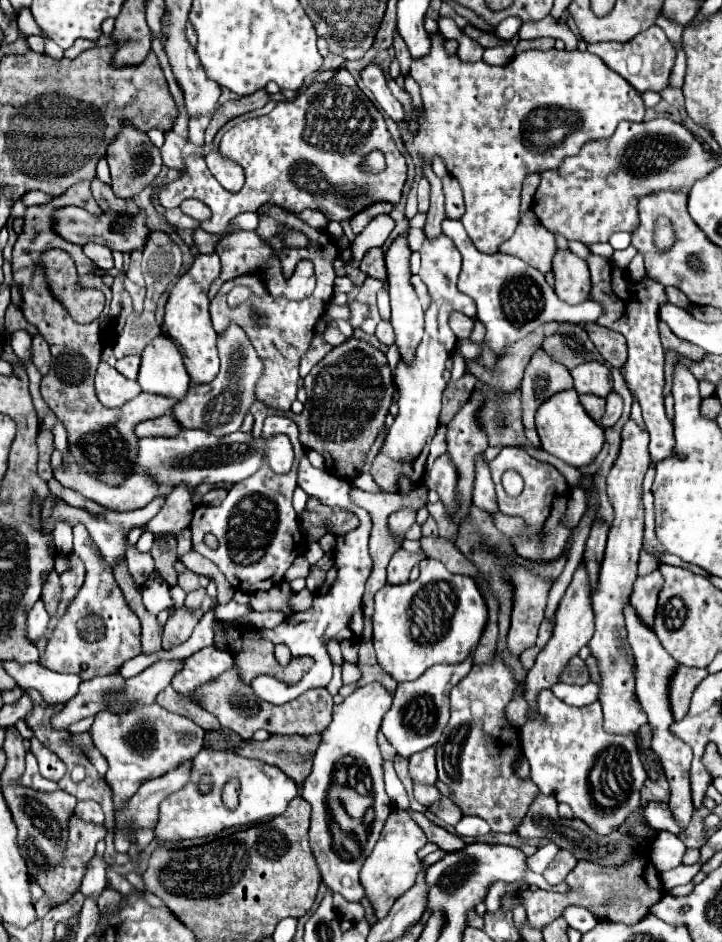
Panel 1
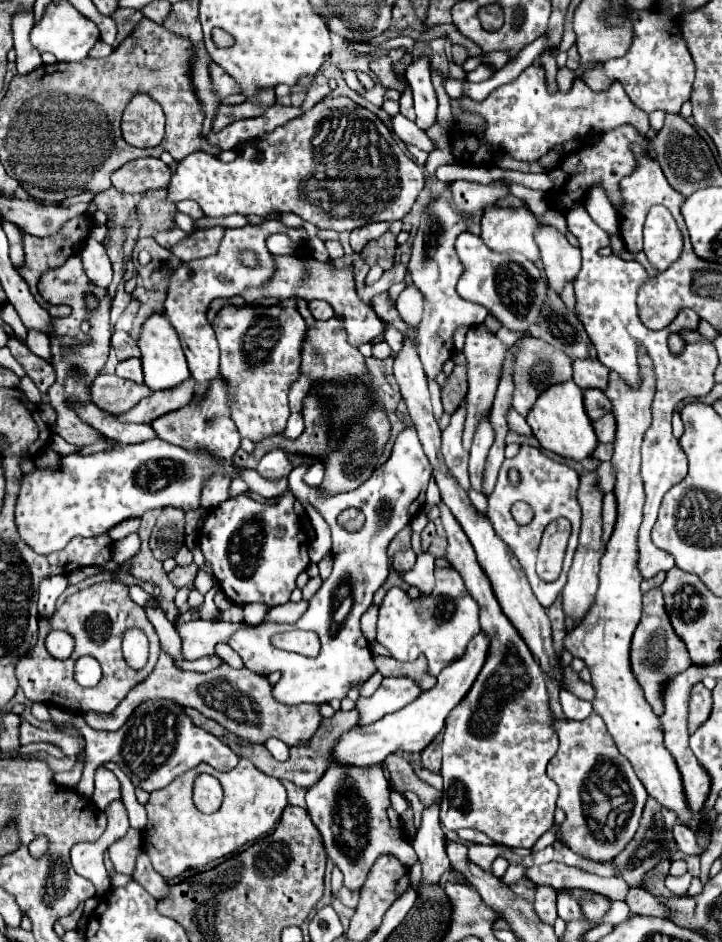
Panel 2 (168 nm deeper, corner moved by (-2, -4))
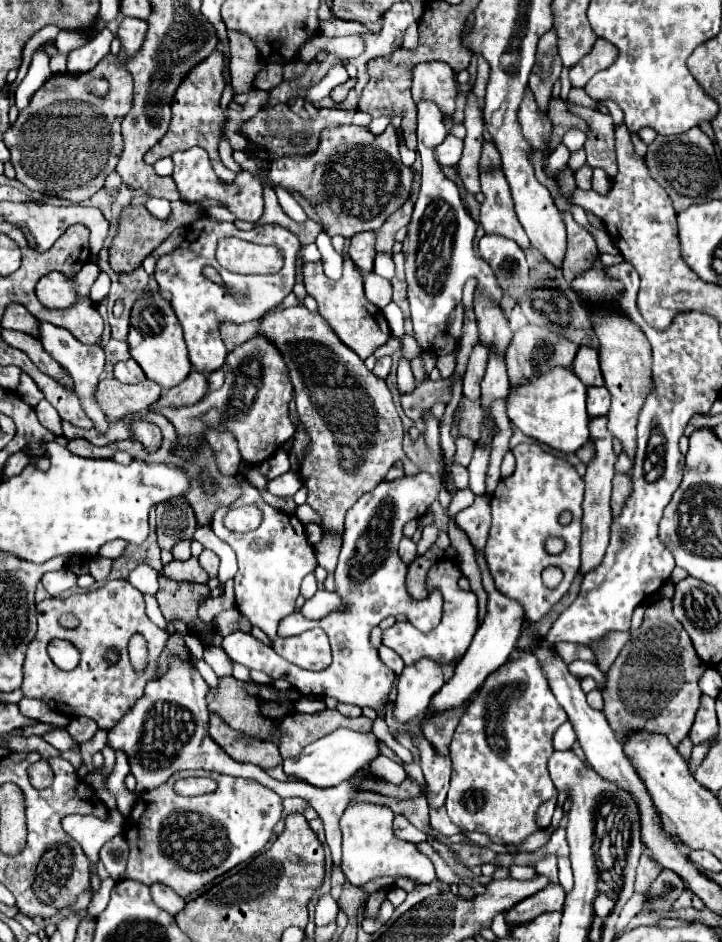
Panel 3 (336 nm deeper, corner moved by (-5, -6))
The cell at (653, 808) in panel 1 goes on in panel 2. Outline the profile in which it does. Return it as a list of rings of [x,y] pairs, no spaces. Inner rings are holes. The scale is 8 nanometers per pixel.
[[[675,824],[673,836],[675,836],[677,846],[679,846],[679,850],[681,850],[683,854],[701,856],[701,854],[705,852],[705,848],[697,844],[697,838],[693,836],[693,832],[689,832],[689,828],[681,828],[681,824]]]

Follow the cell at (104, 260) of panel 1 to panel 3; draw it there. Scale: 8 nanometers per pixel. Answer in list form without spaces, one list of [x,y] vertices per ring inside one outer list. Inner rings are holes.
[[[100,272],[100,276],[96,278],[94,286],[92,286],[92,292],[90,292],[90,298],[94,304],[98,304],[110,290],[110,276],[106,272]]]

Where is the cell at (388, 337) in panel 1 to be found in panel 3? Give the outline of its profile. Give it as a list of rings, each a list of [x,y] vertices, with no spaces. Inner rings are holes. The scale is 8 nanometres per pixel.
[[[382,356],[382,358],[378,358],[378,362],[376,362],[376,366],[374,366],[372,372],[374,372],[378,378],[386,378],[388,372],[390,372],[390,366],[392,366],[392,358],[390,358],[390,356]]]

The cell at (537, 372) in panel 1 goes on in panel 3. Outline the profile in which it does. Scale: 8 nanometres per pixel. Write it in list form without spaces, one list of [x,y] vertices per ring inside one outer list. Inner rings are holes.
[[[524,326],[520,328],[512,342],[510,342],[510,348],[506,352],[506,370],[508,370],[508,378],[510,378],[510,388],[516,390],[516,386],[522,386],[524,382],[530,382],[534,378],[538,378],[540,374],[556,368],[556,366],[562,366],[562,368],[570,368],[572,370],[572,362],[576,358],[576,352],[578,352],[578,346],[570,340],[564,340],[540,326]]]

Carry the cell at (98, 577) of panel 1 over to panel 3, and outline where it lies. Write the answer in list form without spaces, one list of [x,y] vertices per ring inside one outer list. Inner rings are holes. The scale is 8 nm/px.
[[[110,580],[104,586],[84,592],[84,594],[76,594],[70,596],[66,600],[62,598],[48,598],[36,604],[38,608],[38,632],[34,636],[34,640],[28,646],[26,652],[26,660],[24,660],[24,682],[22,682],[22,692],[26,698],[36,698],[46,702],[52,710],[60,710],[60,714],[68,714],[68,718],[78,718],[78,716],[88,716],[92,720],[96,720],[96,724],[100,728],[110,730],[112,726],[116,726],[116,722],[128,712],[128,706],[132,706],[138,698],[142,698],[144,694],[144,686],[148,680],[156,680],[156,658],[160,658],[160,650],[164,650],[164,642],[168,640],[168,632],[160,630],[156,624],[150,622],[150,618],[146,616],[146,606],[144,606],[144,596],[140,590],[136,590],[128,580]],[[62,614],[72,614],[78,618],[78,626],[76,628],[64,628],[60,624],[60,616]],[[132,634],[144,634],[146,642],[148,642],[148,670],[146,674],[138,676],[128,660],[128,640]],[[52,638],[64,638],[70,640],[78,650],[80,650],[80,664],[70,670],[64,672],[58,666],[50,666],[50,656],[46,652],[48,640]],[[110,650],[118,652],[118,662],[112,664],[108,662],[106,654]]]

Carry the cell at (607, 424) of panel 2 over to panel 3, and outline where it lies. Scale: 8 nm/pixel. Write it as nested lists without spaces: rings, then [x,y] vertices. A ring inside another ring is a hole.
[[[590,418],[590,440],[596,444],[596,456],[588,462],[588,470],[584,476],[586,482],[586,494],[582,502],[582,564],[580,574],[586,576],[590,570],[594,570],[602,558],[604,550],[608,548],[608,534],[612,526],[612,514],[610,514],[610,490],[612,490],[612,476],[614,476],[614,462],[616,456],[612,452],[612,432],[608,430],[606,418]]]

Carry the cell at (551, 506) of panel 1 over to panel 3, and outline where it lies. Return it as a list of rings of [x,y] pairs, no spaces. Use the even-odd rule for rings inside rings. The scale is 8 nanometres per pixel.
[[[538,442],[518,444],[512,452],[516,456],[516,470],[512,476],[502,478],[494,490],[492,528],[484,554],[496,588],[504,596],[522,602],[528,620],[538,622],[568,592],[580,568],[580,504],[584,494],[584,480],[566,460],[546,452]],[[562,512],[572,512],[572,522],[568,526],[560,526],[558,522]],[[552,536],[562,538],[566,544],[560,554],[546,552],[546,540]],[[546,566],[560,566],[564,570],[564,580],[554,590],[542,584],[540,572]]]

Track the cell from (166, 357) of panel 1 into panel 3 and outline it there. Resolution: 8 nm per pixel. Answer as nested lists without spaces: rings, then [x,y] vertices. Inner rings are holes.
[[[144,292],[142,298],[136,300],[132,308],[130,318],[130,334],[128,334],[128,346],[132,358],[140,364],[144,374],[160,384],[164,390],[184,382],[184,378],[192,372],[186,342],[180,330],[180,324],[176,320],[176,314],[168,300],[164,300],[160,294]]]

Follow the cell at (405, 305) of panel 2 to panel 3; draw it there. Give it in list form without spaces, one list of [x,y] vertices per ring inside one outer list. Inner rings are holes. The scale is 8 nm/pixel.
[[[404,334],[404,336],[402,336],[402,344],[404,344],[404,348],[402,348],[402,354],[406,356],[406,360],[412,360],[414,356],[418,356],[418,354],[420,354],[420,348],[418,348],[418,344],[416,344],[414,336],[410,336],[410,334]]]

